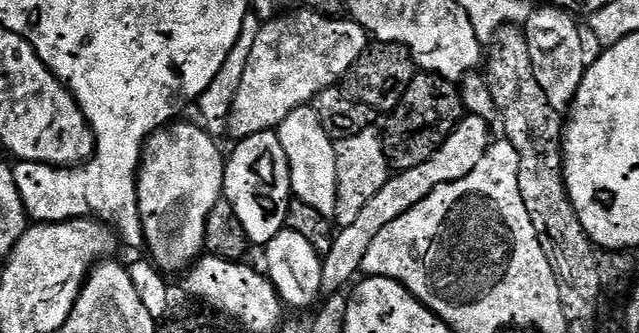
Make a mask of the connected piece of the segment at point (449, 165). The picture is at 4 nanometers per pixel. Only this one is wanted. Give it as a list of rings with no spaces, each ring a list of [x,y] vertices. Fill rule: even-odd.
[[[466,114],[461,124],[451,133],[451,137],[447,137],[447,141],[443,141],[443,145],[439,145],[437,152],[427,157],[423,165],[415,165],[415,169],[396,172],[389,178],[387,185],[383,185],[383,189],[379,189],[379,193],[375,193],[375,197],[367,201],[357,220],[352,225],[340,228],[334,234],[331,253],[327,253],[321,261],[322,296],[328,297],[344,292],[358,278],[363,257],[367,257],[367,249],[371,249],[371,241],[375,241],[377,234],[386,225],[391,225],[395,217],[403,217],[407,209],[419,205],[419,201],[426,199],[439,185],[467,177],[467,173],[471,173],[475,165],[483,161],[491,142],[489,127],[490,124],[479,116]]]

